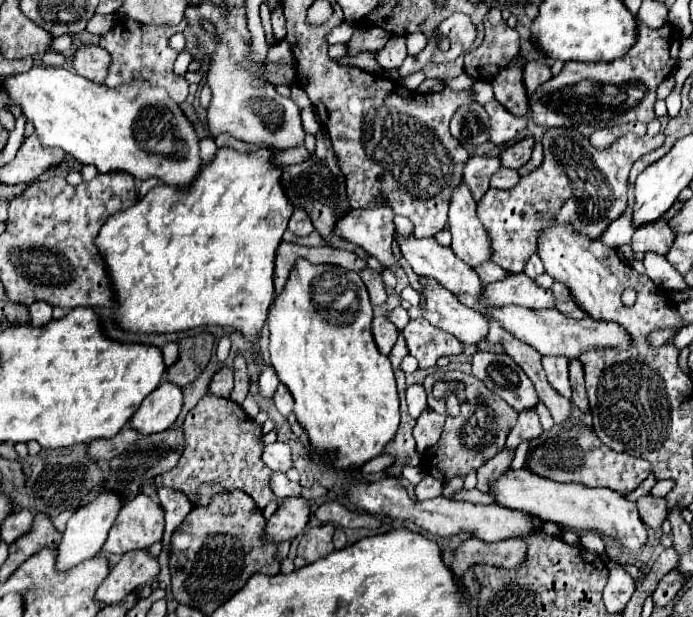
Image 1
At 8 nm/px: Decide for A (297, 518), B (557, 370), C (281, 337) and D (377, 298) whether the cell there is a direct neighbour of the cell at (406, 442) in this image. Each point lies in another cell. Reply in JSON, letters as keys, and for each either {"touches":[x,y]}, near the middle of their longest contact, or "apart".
{"A":"apart","B":"apart","C":{"touches":[392,436]},"D":"apart"}

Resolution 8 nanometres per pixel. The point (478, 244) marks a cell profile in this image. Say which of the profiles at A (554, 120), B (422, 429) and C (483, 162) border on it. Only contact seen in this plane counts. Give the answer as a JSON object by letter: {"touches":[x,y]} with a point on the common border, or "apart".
{"A":"apart","B":"apart","C":{"touches":[470,191]}}

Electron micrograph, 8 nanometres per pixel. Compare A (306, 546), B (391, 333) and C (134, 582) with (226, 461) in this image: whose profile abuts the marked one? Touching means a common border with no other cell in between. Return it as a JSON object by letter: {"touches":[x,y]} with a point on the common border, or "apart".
{"A":"apart","B":"apart","C":"apart"}

